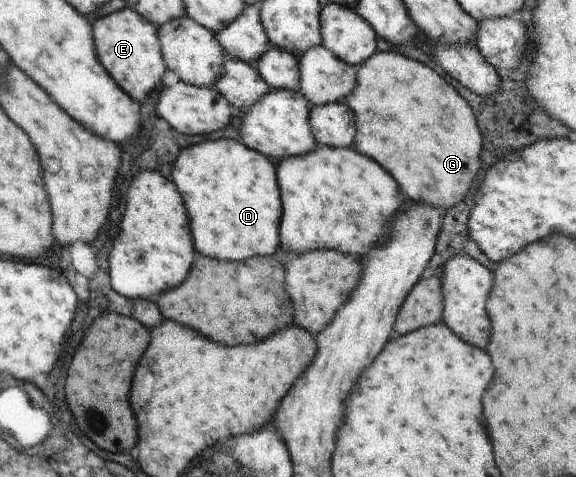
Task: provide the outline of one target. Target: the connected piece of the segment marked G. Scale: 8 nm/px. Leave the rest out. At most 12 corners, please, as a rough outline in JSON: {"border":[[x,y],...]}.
{"border":[[376,53],[345,101],[352,148],[412,201],[460,203],[470,105],[431,66]]}

